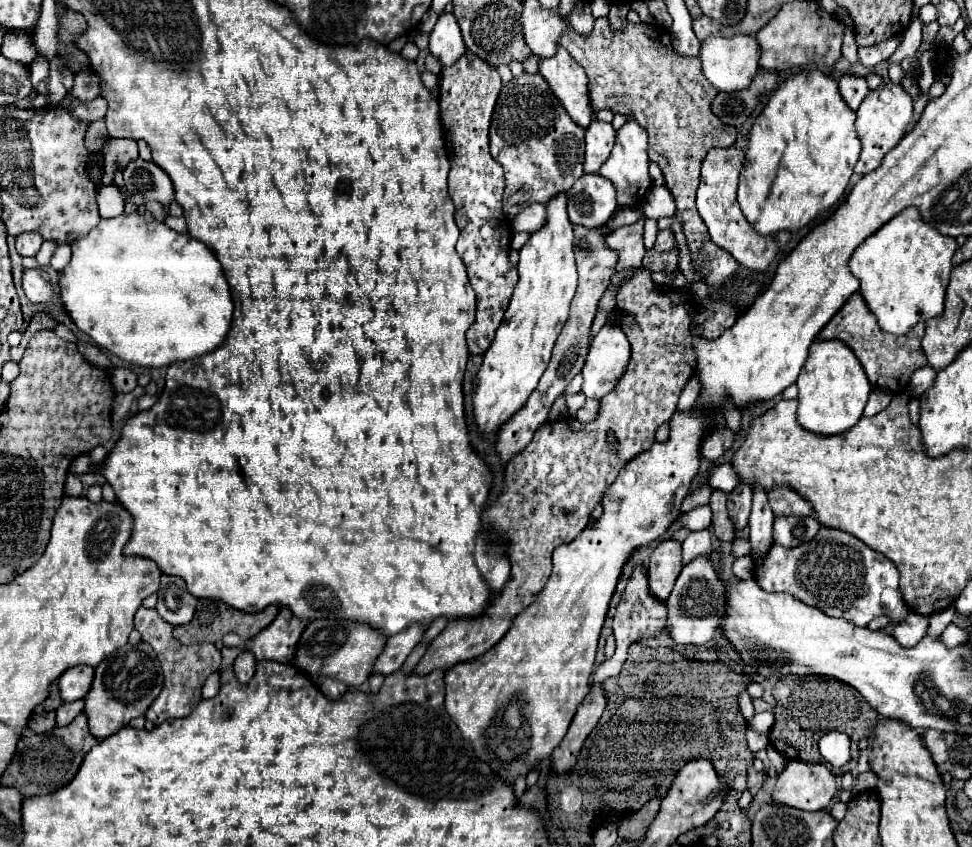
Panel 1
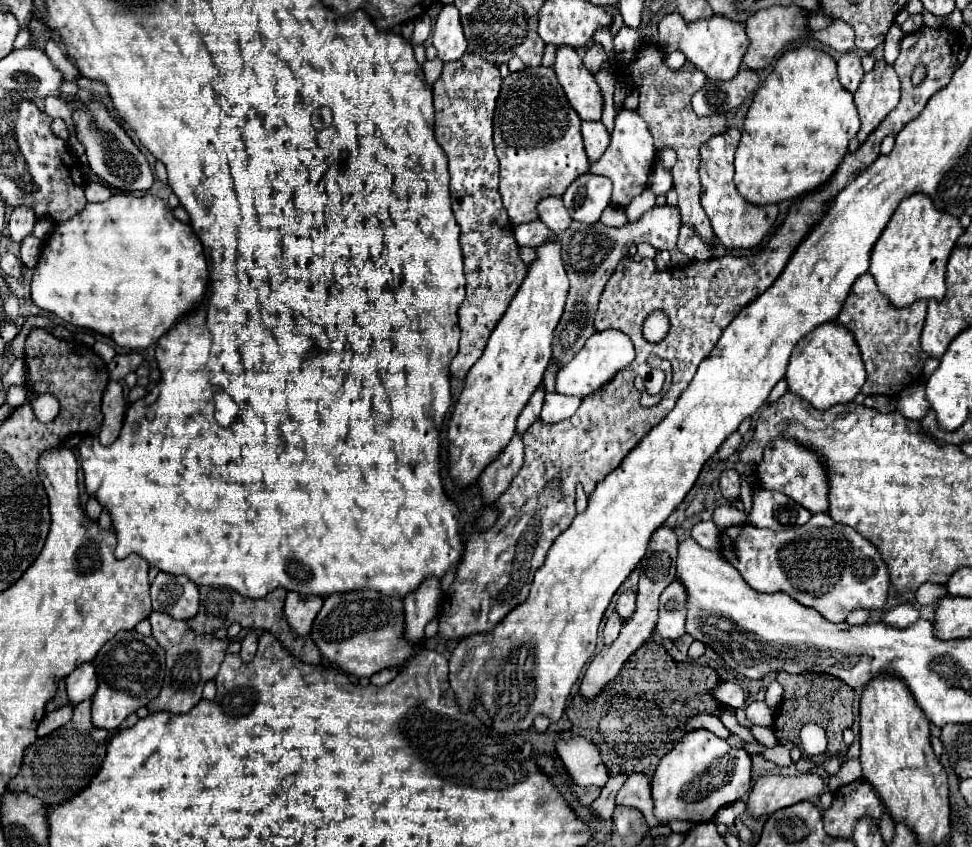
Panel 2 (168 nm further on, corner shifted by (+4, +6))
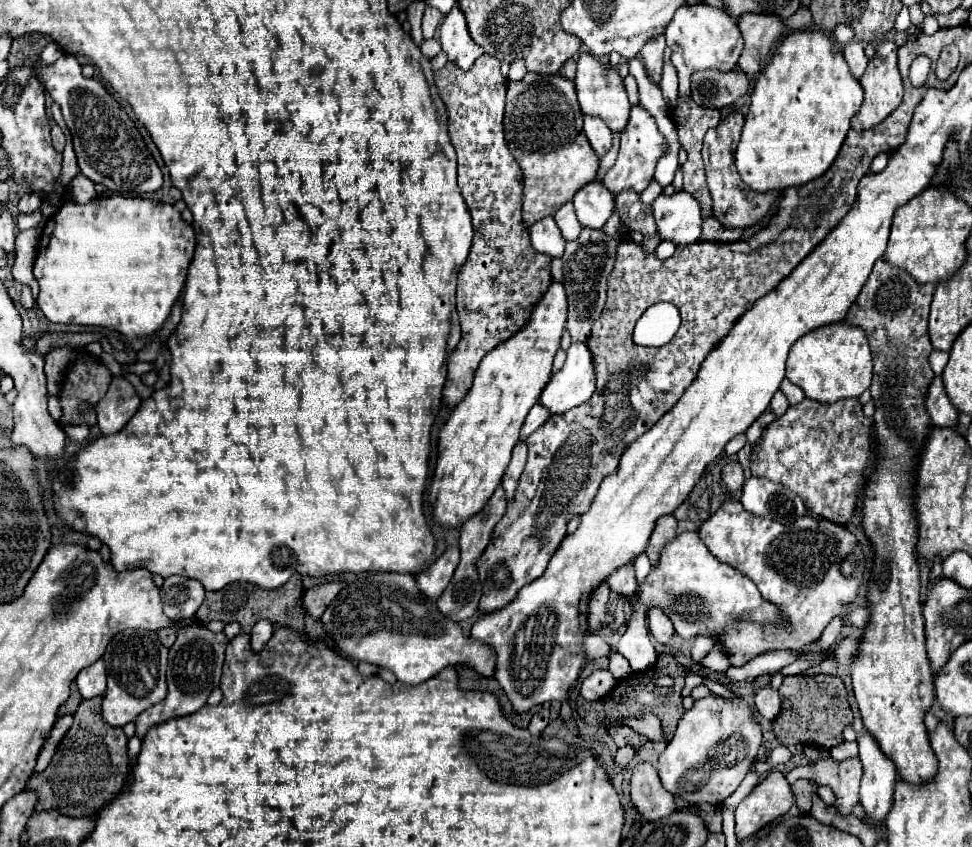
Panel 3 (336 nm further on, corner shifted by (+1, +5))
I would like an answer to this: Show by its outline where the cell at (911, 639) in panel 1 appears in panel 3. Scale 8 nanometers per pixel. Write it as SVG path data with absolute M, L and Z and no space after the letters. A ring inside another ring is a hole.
M854 607L848 615L846 615L846 621L854 627L860 627L860 629L866 629L868 627L868 621L870 621L870 611L866 607Z

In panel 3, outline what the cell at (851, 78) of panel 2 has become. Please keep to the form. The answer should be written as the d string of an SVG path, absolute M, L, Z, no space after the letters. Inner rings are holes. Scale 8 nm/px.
M852 41L852 43L848 43L842 49L842 53L844 53L844 59L846 59L848 67L850 67L850 73L856 79L860 79L862 73L864 73L864 69L866 69L866 65L868 65L868 59L864 55L864 45L858 43L858 41Z

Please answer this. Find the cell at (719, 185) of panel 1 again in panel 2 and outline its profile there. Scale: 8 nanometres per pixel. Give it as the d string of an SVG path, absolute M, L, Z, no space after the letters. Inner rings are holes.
M729 128L723 134L717 134L715 138L709 138L701 146L701 204L711 220L713 232L717 240L727 246L729 250L733 248L753 248L757 246L765 234L769 232L769 222L767 222L767 212L765 206L751 206L749 202L743 202L739 198L739 192L733 182L733 154L737 150L737 142L741 138L741 132L737 128Z

